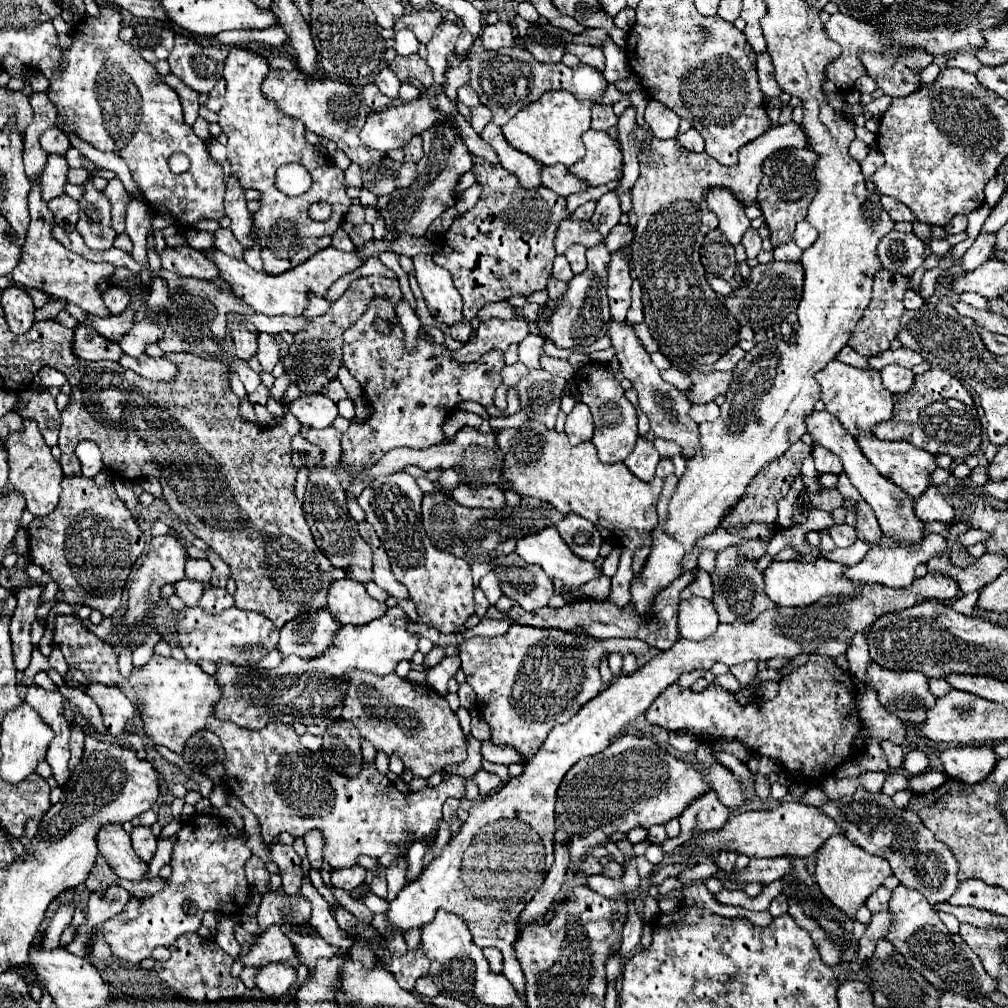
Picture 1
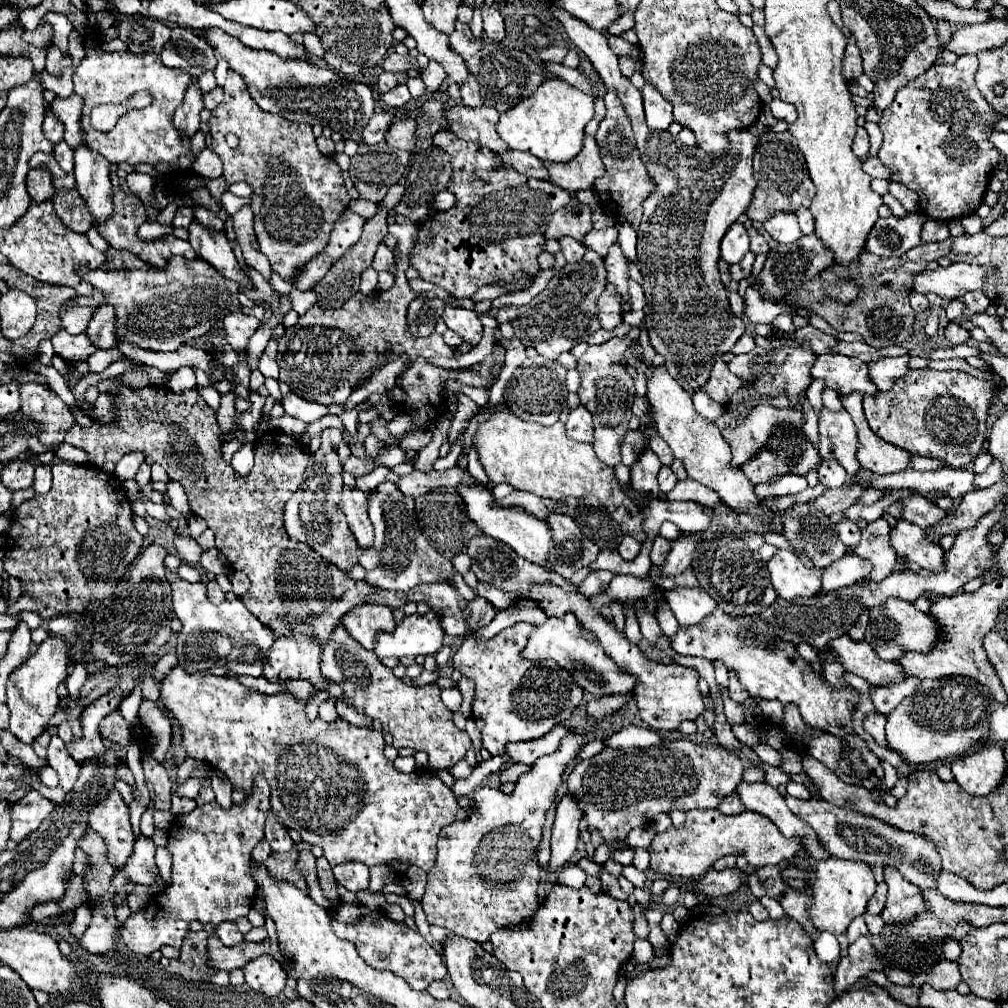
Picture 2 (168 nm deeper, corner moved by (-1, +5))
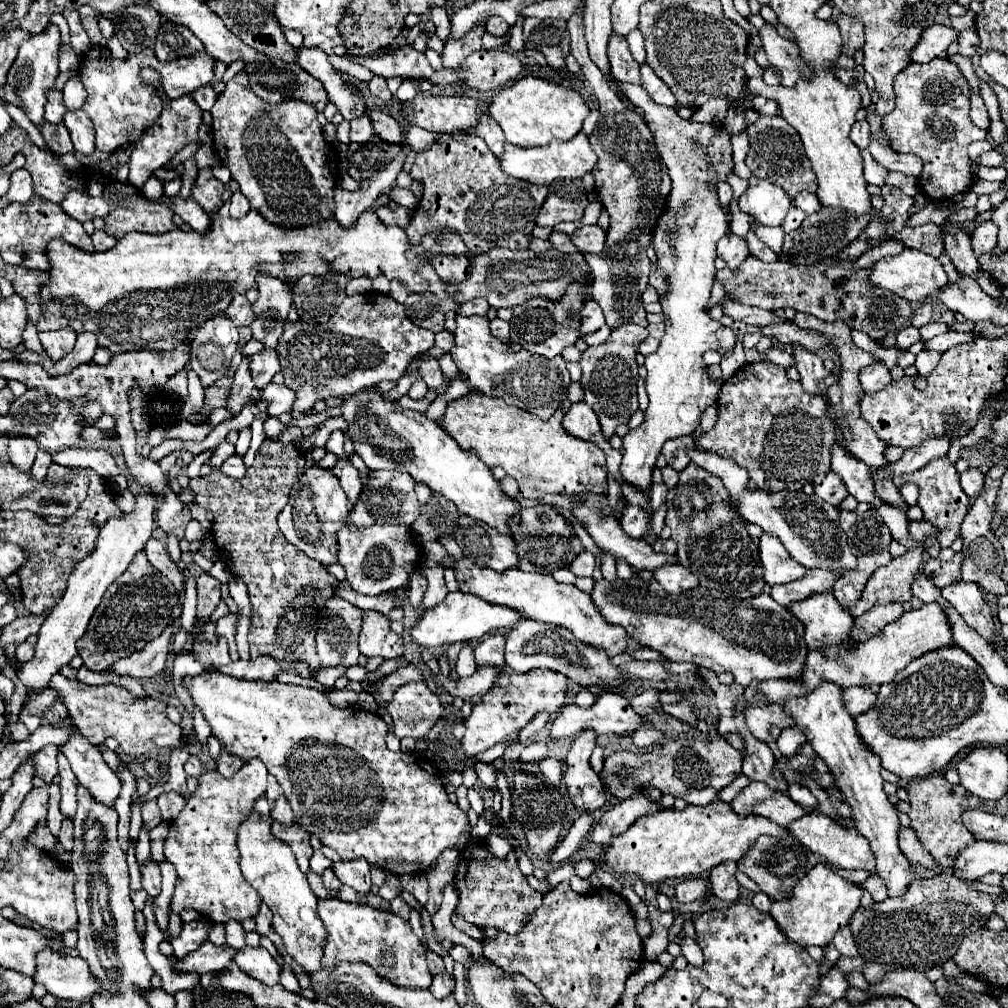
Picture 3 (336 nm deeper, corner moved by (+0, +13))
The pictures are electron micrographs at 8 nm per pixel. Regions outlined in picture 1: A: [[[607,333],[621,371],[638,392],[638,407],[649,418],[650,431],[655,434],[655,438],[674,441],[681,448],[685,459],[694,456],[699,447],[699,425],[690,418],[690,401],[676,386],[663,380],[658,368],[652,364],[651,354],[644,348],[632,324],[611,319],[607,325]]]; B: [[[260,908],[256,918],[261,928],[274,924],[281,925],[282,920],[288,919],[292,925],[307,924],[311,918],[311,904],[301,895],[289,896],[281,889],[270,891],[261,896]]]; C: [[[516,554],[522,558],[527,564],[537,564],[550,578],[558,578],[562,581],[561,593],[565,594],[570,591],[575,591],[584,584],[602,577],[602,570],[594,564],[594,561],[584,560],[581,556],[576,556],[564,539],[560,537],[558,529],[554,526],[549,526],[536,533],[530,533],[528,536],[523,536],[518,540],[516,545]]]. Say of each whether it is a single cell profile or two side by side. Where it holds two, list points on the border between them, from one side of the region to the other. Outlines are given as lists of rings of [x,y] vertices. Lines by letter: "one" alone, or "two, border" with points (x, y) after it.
A: one
B: one
C: one

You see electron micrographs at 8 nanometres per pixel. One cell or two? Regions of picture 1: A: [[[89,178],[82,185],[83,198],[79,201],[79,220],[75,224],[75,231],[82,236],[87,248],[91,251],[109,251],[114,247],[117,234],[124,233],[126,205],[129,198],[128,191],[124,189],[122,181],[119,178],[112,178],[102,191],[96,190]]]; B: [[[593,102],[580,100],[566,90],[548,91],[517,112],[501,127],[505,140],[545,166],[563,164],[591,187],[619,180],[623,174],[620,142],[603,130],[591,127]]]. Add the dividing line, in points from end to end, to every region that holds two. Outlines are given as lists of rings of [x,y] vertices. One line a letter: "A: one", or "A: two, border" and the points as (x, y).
A: two, border (103, 192), (102, 194), (110, 204), (110, 225), (116, 235)
B: two, border (591, 127), (580, 137), (583, 147), (582, 157), (567, 167)

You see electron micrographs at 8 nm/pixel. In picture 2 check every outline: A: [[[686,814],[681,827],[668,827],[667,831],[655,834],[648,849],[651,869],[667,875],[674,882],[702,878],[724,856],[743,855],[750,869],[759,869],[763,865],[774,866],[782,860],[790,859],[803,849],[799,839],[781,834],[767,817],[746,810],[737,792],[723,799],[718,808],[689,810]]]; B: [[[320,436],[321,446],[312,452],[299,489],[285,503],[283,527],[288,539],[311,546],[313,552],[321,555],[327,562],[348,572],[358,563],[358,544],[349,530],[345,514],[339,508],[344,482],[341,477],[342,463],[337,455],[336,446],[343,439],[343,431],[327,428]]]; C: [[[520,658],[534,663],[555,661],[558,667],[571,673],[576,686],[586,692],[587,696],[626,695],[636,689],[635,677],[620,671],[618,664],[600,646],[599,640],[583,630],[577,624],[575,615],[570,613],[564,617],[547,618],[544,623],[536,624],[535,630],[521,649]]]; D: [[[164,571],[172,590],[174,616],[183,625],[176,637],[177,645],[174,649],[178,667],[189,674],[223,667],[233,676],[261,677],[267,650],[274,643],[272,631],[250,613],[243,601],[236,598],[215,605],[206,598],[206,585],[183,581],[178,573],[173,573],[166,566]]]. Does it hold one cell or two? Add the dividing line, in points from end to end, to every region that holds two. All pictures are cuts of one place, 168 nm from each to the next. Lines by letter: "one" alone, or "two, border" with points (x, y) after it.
A: two, border (717, 808), (724, 814), (739, 814), (745, 809)
B: one
C: one
D: one

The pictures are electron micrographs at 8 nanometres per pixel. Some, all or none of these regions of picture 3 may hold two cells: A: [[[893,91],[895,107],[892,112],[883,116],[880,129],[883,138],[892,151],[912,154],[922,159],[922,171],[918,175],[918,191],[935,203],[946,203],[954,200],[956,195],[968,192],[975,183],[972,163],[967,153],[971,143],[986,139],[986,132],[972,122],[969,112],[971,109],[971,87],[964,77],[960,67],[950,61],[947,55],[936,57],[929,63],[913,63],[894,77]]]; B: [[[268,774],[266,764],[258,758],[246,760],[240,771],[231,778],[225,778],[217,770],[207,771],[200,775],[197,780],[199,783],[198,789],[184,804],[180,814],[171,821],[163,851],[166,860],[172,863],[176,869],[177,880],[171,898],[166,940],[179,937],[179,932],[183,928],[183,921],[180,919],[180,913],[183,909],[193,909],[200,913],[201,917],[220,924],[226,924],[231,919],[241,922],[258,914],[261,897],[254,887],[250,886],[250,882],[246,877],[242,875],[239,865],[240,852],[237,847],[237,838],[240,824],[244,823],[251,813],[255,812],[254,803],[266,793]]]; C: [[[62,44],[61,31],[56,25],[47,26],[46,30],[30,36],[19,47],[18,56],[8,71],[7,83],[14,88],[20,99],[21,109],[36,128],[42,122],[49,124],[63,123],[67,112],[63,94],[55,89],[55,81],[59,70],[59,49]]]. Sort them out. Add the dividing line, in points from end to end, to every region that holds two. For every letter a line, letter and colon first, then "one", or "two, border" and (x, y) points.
A: one
B: one
C: two, border (54, 88), (46, 94), (46, 101), (43, 106), (43, 118), (45, 121)

